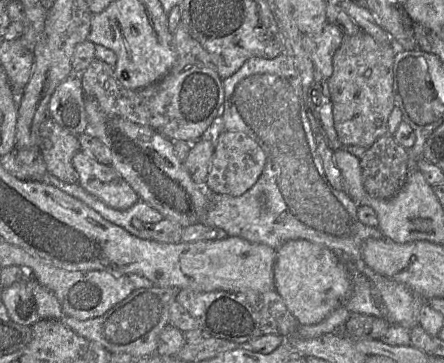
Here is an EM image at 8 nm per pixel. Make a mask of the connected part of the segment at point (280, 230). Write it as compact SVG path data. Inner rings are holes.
M281 53L273 59L251 57L231 76L223 79L224 101L220 114L210 126L208 133L215 137L224 130L240 131L252 138L264 151L266 163L255 184L238 197L209 193L207 204L199 223L223 229L228 236L243 238L249 242L279 248L290 240L307 240L333 251L344 265L350 289L344 306L351 314L364 314L383 318L391 325L411 330L418 324L419 311L424 304L407 286L389 279L369 268L362 257L362 247L370 238L384 236L378 227L366 226L357 216L358 205L343 191L336 190L328 181L317 153L309 119L306 115L306 98L301 76L291 56Z

